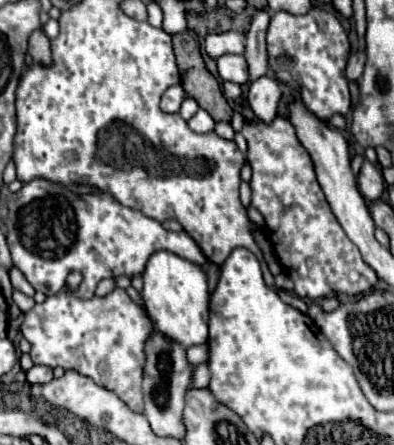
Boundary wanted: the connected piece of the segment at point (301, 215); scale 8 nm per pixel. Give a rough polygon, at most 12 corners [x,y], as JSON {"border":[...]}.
{"border":[[244,119],[252,207],[298,297],[378,277],[290,121]]}

